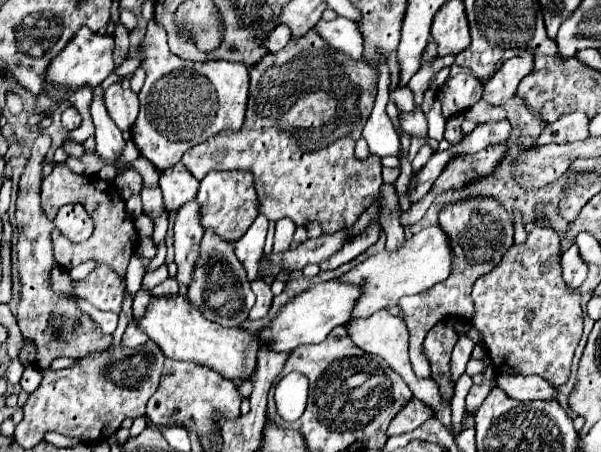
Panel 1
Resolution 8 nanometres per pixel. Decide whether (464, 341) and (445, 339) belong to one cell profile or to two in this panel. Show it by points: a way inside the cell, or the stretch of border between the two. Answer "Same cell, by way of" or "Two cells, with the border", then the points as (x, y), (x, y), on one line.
Two cells, with the border (453, 385), (451, 381), (450, 360), (453, 349), (455, 348), (455, 345), (457, 344), (457, 341), (459, 340), (460, 336)

